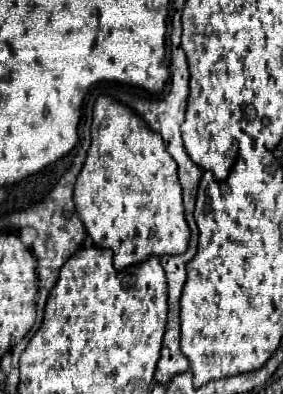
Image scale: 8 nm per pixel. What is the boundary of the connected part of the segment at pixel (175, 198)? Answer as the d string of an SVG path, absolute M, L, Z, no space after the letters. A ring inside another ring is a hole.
M99 96L93 108L91 124L91 148L87 152L81 174L77 176L73 190L75 210L85 224L87 234L93 238L95 246L113 250L115 270L143 262L149 254L181 254L189 242L189 228L183 216L181 186L177 178L177 164L165 150L161 136L143 122L143 118L129 106L111 100L109 96Z

